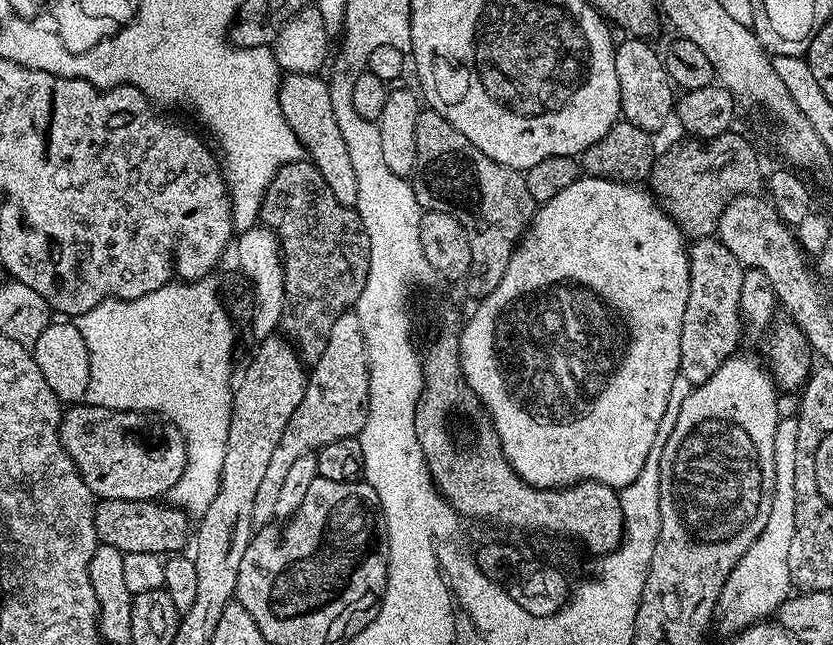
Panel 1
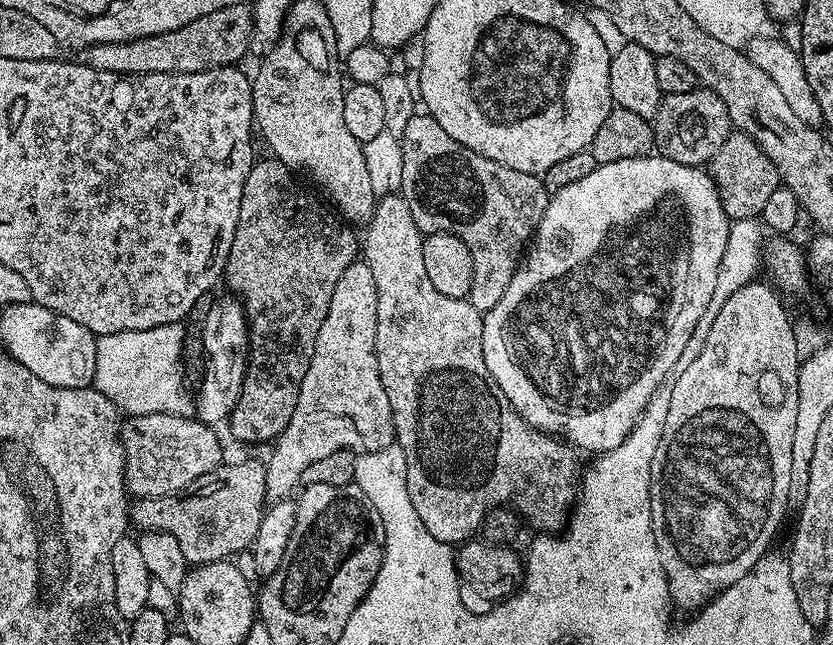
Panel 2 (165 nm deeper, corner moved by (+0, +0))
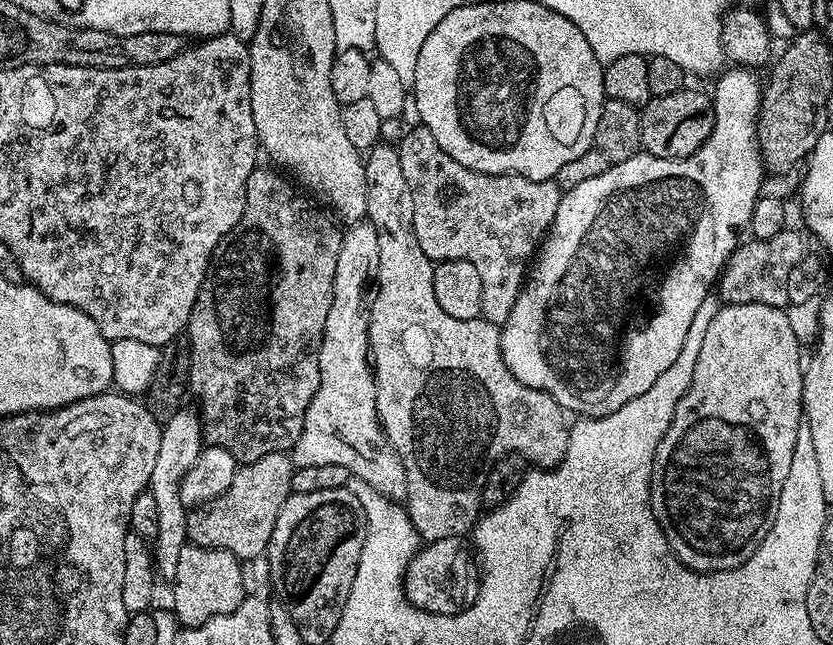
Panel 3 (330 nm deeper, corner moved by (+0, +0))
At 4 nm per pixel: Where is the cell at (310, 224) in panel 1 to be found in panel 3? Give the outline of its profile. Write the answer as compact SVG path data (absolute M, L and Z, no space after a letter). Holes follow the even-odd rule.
M257 166L250 174L250 178L246 178L244 213L242 218L238 218L234 230L230 230L230 234L223 236L218 242L218 246L212 251L212 260L208 263L208 272L198 290L194 310L190 310L186 329L186 337L188 336L188 348L186 347L188 387L191 395L194 394L200 399L198 415L204 430L203 443L226 450L237 462L245 464L253 464L258 458L271 452L288 452L296 445L302 434L304 412L310 406L310 402L320 385L318 354L326 330L326 314L330 314L330 302L334 290L334 270L338 270L338 250L342 235L341 229L339 227L336 229L337 221L331 215L325 214L315 203L312 203L313 205L307 204L299 196L301 193L279 171L273 170L271 167L268 168Z

